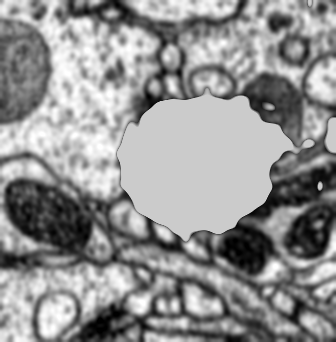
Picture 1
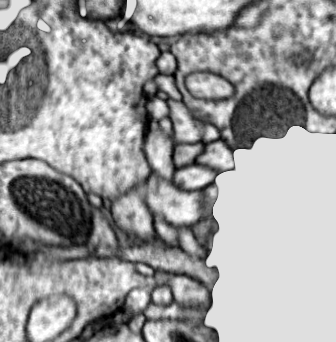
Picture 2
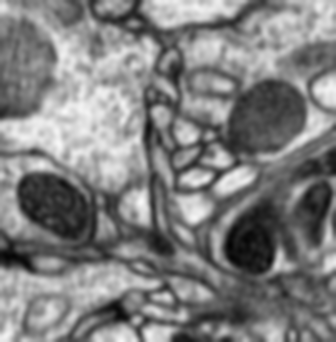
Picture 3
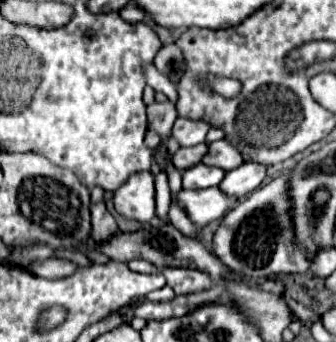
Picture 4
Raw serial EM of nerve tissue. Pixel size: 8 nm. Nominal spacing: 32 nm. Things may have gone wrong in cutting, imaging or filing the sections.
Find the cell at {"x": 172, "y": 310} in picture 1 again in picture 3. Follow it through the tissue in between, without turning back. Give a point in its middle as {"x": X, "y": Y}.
{"x": 167, "y": 298}

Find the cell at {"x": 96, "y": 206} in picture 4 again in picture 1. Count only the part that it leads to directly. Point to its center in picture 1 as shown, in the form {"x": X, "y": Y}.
{"x": 99, "y": 247}

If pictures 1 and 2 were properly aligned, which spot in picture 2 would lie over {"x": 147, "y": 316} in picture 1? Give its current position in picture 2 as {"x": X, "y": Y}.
{"x": 147, "y": 308}

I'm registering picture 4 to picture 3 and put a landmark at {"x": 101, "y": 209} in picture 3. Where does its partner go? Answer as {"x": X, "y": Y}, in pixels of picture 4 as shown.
{"x": 99, "y": 207}

